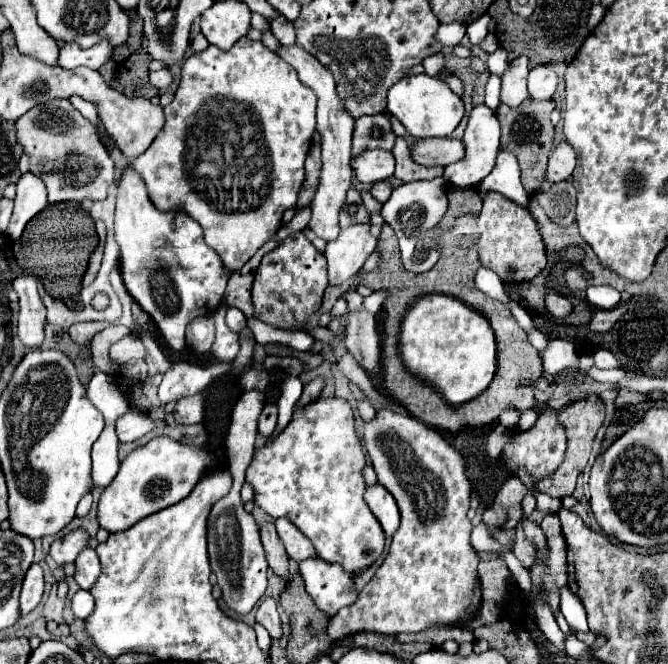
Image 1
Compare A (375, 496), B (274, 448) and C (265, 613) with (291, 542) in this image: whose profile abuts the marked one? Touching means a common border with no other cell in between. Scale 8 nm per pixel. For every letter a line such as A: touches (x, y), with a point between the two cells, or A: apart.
A: apart
B: touches (300, 531)
C: apart

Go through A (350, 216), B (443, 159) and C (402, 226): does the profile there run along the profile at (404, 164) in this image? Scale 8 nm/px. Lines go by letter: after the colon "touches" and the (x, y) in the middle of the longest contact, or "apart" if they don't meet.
A: apart
B: touches (421, 163)
C: touches (419, 179)

